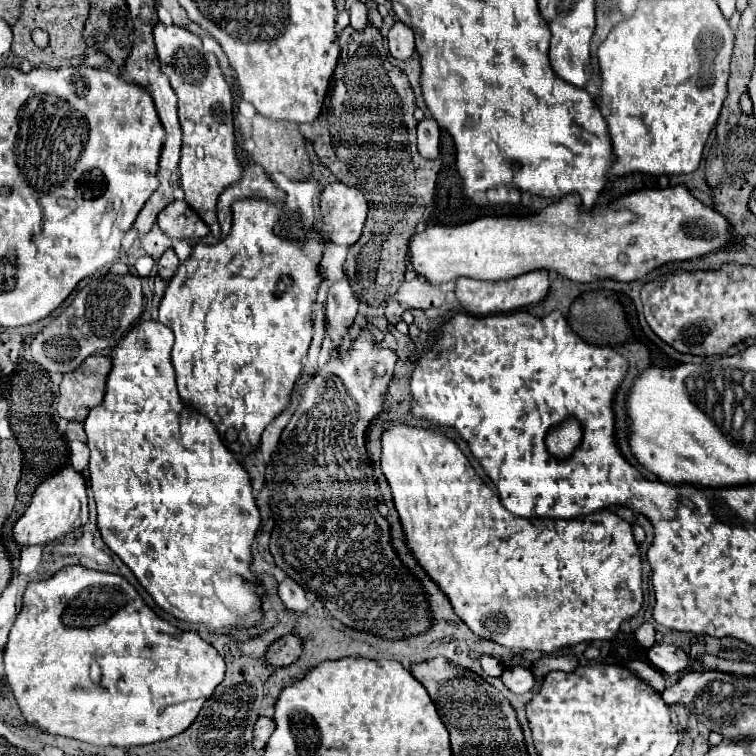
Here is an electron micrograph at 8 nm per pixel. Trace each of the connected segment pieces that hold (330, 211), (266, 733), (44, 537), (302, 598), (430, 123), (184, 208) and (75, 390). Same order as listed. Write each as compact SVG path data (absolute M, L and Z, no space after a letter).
M334 182L324 186L320 194L322 224L328 230L328 240L342 246L352 246L362 234L368 214L368 202L360 190Z
M260 716L258 722L256 722L256 728L254 728L254 748L256 750L264 750L266 748L266 742L268 742L272 730L274 730L274 718Z
M66 466L38 484L28 510L14 526L14 538L18 544L48 544L60 536L74 532L86 522L88 522L86 480L78 470L74 470L74 466Z
M286 578L278 586L278 594L280 594L284 606L292 612L306 612L312 606L312 602L306 598L306 592L298 584L294 584L292 578Z
M424 118L418 122L418 152L422 158L438 158L440 146L440 126L434 118Z
M174 200L158 214L158 226L168 238L196 238L202 240L210 234L206 222L184 202Z
M90 356L78 366L78 370L64 374L60 382L58 414L66 420L84 422L88 412L102 402L110 370L110 356Z

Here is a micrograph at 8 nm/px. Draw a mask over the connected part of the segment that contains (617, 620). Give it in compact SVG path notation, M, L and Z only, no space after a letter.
M394 424L382 434L382 472L392 488L394 504L400 514L404 534L408 540L408 548L418 558L420 566L430 574L430 578L440 586L440 590L450 598L454 612L466 622L466 626L480 638L498 642L504 648L520 648L520 650L538 650L544 654L552 654L560 648L574 646L580 642L594 640L612 640L626 618L632 618L642 608L642 556L638 544L634 540L632 526L618 518L614 512L600 510L596 514L572 520L554 520L554 518L516 518L506 512L500 504L496 492L484 486L482 478L472 470L468 458L458 450L458 446L446 438L444 434L430 432L424 428L412 428L404 424Z

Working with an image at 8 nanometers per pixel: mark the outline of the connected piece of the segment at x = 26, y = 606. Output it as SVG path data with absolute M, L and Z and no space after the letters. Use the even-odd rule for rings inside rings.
M68 566L68 568L60 570L58 574L54 574L52 578L42 580L42 582L34 582L26 588L22 610L16 616L16 622L10 630L8 644L6 644L6 650L4 650L4 670L6 670L6 680L10 684L10 690L14 694L14 700L16 700L22 716L26 718L26 722L30 726L34 726L34 728L38 728L46 734L66 736L66 738L74 738L74 740L88 742L88 744L94 744L94 746L144 746L144 744L162 742L166 738L174 738L176 734L182 734L196 720L198 712L202 710L204 702L212 696L216 686L224 680L226 666L224 666L224 660L214 650L214 646L206 644L196 632L182 632L182 630L174 628L172 624L164 622L162 618L158 618L144 604L140 594L122 576L88 570L88 568L82 568L82 566ZM92 662L98 662L98 666L102 670L100 686L96 686L90 680Z

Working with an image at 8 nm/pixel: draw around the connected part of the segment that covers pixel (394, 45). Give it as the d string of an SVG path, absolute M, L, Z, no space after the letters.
M400 20L388 32L388 50L398 60L408 60L414 54L414 32Z

